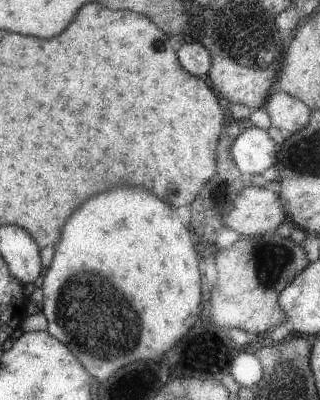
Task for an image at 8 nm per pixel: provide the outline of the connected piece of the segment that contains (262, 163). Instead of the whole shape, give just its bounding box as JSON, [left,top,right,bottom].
[232,128,279,174]

